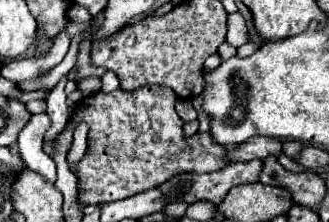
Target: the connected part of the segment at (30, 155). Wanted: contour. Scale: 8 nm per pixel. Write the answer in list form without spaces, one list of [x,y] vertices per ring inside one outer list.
[[[33,114],[31,122],[21,130],[17,148],[27,162],[27,166],[41,176],[45,176],[49,182],[55,182],[57,172],[55,172],[55,162],[43,154],[43,136],[51,128],[51,118],[47,114]]]

